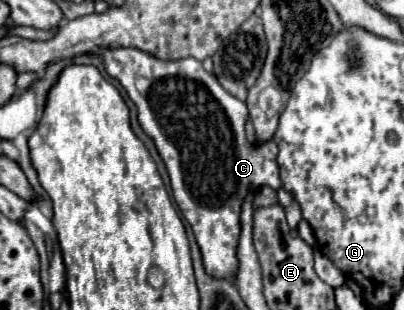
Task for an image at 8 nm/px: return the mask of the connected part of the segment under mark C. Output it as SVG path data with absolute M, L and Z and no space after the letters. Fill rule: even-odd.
M98 46L96 56L102 60L108 76L116 78L126 88L130 100L136 104L138 122L144 134L148 134L154 140L156 150L168 170L174 200L196 236L206 274L210 274L212 278L236 278L236 272L238 272L236 248L240 238L242 202L252 190L258 190L260 186L270 186L274 190L282 186L278 164L276 164L276 154L278 154L276 142L270 140L268 146L252 146L248 142L244 132L244 124L248 120L246 104L236 100L232 94L228 94L218 84L218 80L202 68L202 64L196 58L160 60L138 48L112 50L106 46ZM136 76L144 78L146 82L144 94L136 88Z

